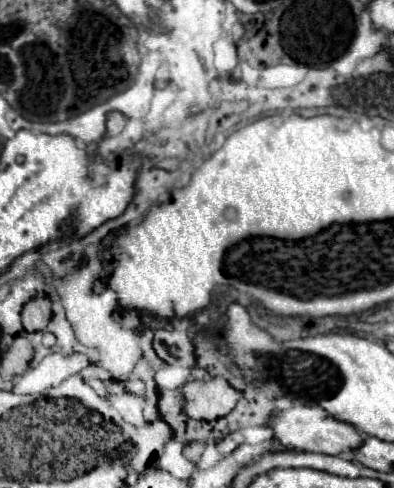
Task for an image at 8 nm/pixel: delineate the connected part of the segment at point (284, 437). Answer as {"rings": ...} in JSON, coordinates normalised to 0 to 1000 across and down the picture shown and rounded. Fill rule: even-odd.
{"rings":[[[741,834],[731,842],[695,846],[685,875],[695,883],[695,895],[716,912],[741,912],[761,924],[792,924],[792,928],[822,928],[822,932],[863,932],[873,924],[898,924],[924,908],[924,895],[909,887],[909,879],[883,867],[843,855],[817,834]]]}

